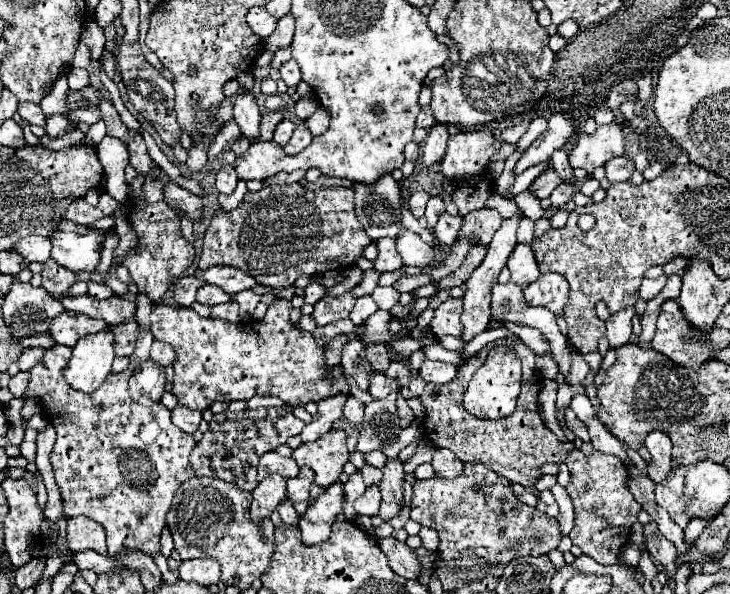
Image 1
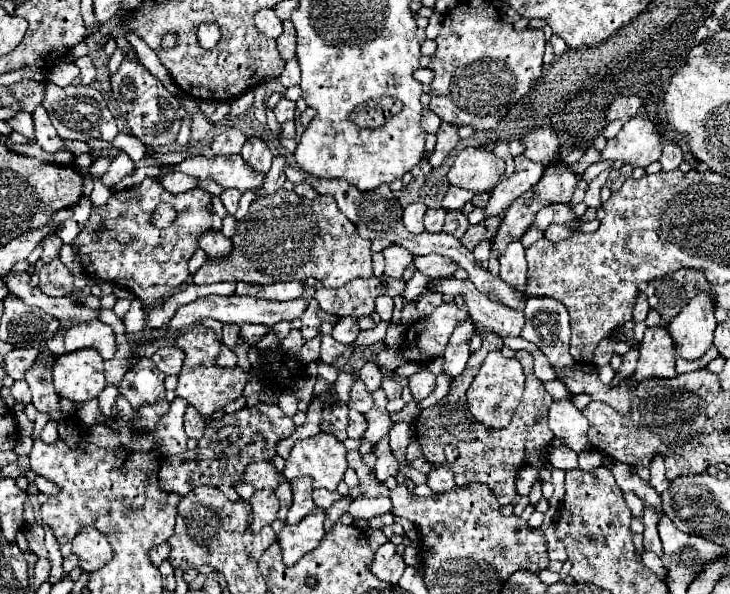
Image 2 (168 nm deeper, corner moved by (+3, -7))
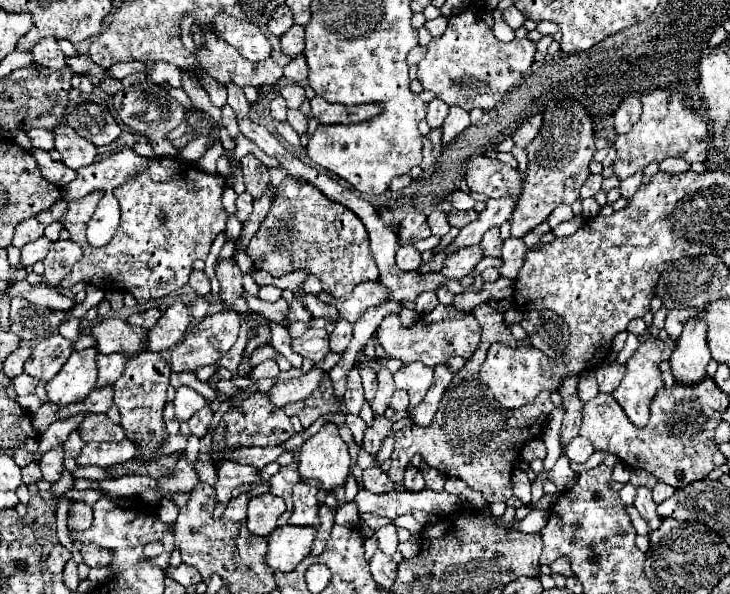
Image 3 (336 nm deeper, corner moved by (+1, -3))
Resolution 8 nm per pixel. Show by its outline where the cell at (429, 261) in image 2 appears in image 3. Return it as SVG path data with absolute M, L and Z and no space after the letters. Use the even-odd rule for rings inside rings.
M469 246L469 248L459 248L457 252L451 252L445 256L441 274L461 280L463 276L473 272L473 266L483 258L479 246Z

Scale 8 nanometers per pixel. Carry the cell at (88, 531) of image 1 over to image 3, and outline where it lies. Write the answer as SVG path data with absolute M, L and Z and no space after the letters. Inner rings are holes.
M83 544L81 548L81 556L83 556L83 562L91 568L101 568L101 566L109 566L111 558L113 558L113 550L107 550L107 548L101 548L97 544Z

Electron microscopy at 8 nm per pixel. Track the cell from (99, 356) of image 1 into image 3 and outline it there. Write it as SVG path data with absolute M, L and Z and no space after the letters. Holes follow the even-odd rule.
M87 348L73 352L65 366L47 382L47 396L53 404L79 402L89 396L97 384L97 350Z

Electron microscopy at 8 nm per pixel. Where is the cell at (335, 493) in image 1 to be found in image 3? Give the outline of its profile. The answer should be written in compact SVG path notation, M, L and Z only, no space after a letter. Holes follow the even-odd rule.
M279 526L271 532L267 564L273 570L291 572L313 546L313 538L317 534L315 526Z

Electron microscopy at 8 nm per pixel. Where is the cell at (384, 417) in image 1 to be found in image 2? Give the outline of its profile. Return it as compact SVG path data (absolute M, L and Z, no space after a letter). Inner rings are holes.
M381 388L375 390L371 396L373 396L375 406L365 414L365 420L367 420L365 438L371 444L377 444L389 432L389 428L391 428L391 414L385 410L387 396L385 396L385 392Z

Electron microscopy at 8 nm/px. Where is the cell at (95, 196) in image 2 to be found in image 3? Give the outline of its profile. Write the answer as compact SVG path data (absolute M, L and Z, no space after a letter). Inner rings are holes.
M57 124L53 128L53 136L55 136L55 148L59 150L61 160L69 168L79 170L79 168L95 162L95 150L97 150L95 144L77 136L77 132L73 132L73 128L67 128L65 124Z

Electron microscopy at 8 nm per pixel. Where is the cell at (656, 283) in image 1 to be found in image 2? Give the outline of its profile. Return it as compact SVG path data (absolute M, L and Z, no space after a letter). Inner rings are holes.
M641 294L641 296L637 298L637 304L635 304L635 310L633 310L633 320L635 320L635 324L643 322L643 320L647 318L647 312L649 312L649 304L647 304L647 296L645 296L645 294Z

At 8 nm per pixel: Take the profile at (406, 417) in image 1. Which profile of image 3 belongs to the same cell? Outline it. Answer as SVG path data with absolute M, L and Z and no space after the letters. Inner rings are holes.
M407 464L407 468L405 468L405 488L413 490L413 492L425 488L425 480L421 476L421 470L417 470L413 464Z

